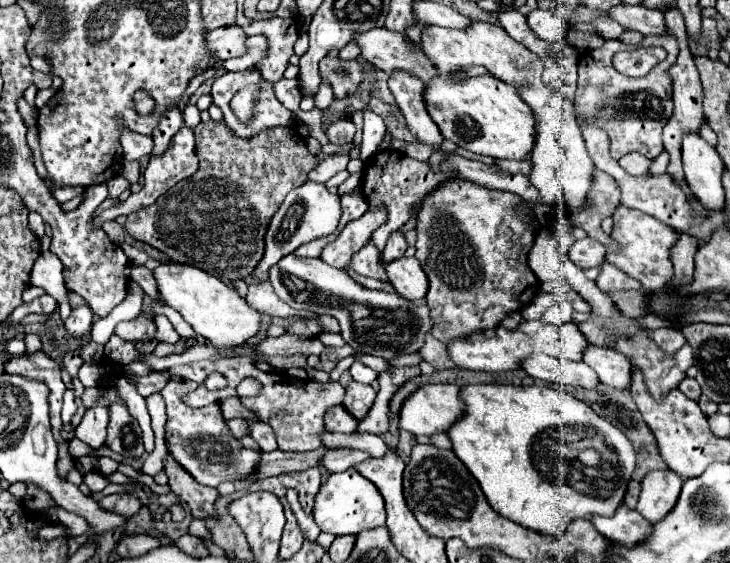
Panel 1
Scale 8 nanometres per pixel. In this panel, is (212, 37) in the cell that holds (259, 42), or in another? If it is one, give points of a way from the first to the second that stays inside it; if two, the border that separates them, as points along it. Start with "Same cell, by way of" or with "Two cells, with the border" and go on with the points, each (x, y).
Two cells, with the border (223, 62), (230, 60), (231, 58), (244, 56), (247, 53), (246, 41), (248, 37)

